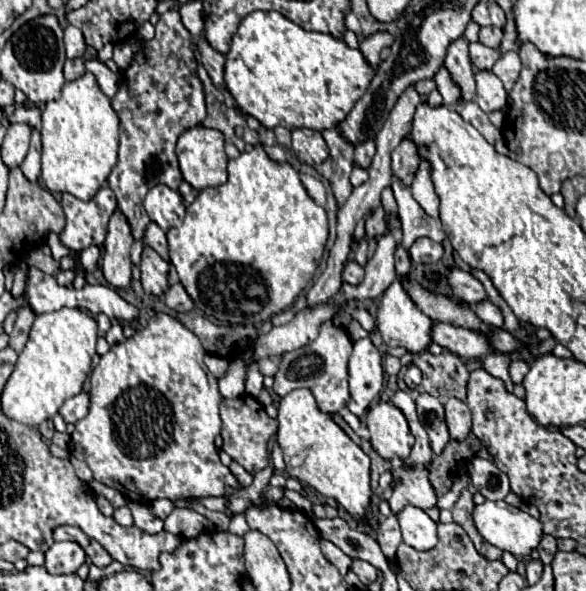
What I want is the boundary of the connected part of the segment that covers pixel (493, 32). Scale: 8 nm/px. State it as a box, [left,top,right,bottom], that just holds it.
[479,27,503,49]

